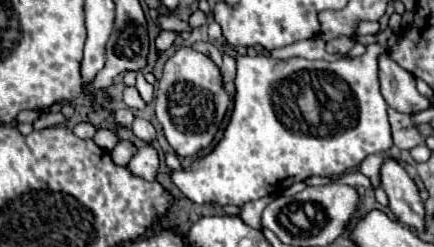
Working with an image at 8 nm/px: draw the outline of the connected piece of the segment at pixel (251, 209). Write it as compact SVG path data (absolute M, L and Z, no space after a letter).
M267 195L267 197L263 197L263 199L249 201L247 205L243 205L243 207L241 207L241 213L239 213L241 221L245 221L249 227L261 231L263 227L261 227L261 219L259 219L259 215L261 215L263 209L267 207L267 203L271 203L273 199L275 199L275 195Z

